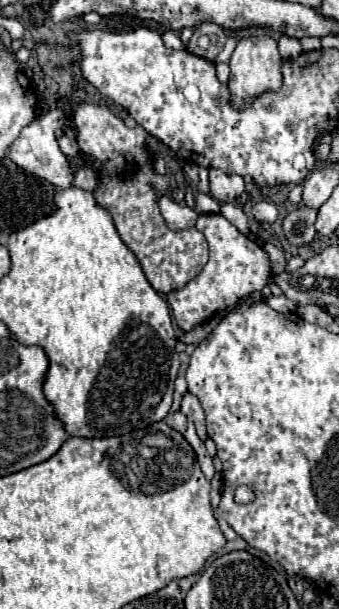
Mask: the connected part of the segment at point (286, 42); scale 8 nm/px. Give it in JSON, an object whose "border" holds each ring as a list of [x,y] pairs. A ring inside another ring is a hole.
{"border":[[[279,34],[279,52],[283,58],[297,58],[303,50],[297,38],[289,38],[287,34]]]}

